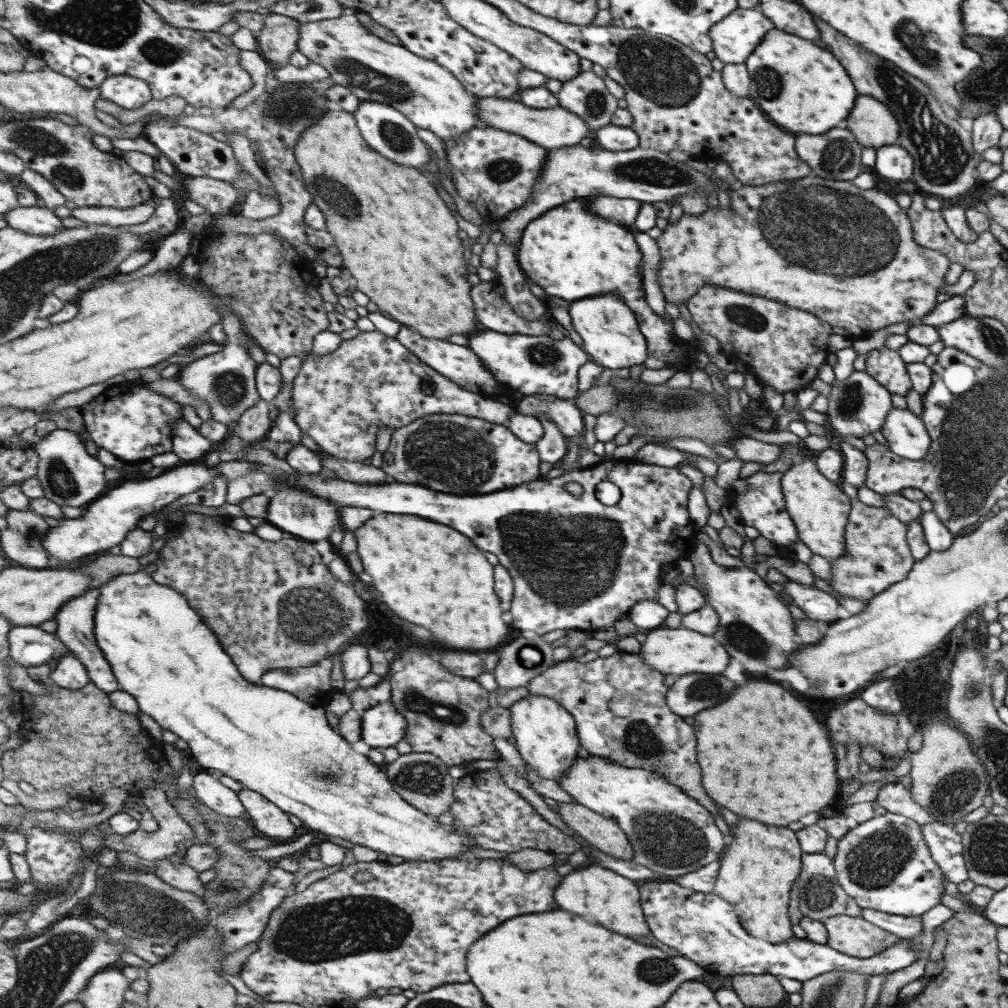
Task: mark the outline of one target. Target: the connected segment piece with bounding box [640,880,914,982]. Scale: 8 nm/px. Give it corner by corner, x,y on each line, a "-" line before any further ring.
673,880
640,883
644,914
653,936
685,958
691,959
713,976
724,978
736,975
773,975
805,982
832,970
858,972
867,976
889,974
909,966
914,961
914,950
909,941
897,941
874,957
855,958
841,954
826,944
791,936
777,944
755,938
741,926
732,906
716,894
695,892
679,886

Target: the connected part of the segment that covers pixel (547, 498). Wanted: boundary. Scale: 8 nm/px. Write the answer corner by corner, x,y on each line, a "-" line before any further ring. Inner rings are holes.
624,458
621,459
610,459
609,461
602,461
598,464
594,465
592,468
579,468
578,470
571,470
566,472
563,476
560,476
559,478
539,478
536,481
533,482
526,482
525,484
522,484
521,486
516,486
512,489
505,489
501,490
501,492
491,493
491,494
485,494
485,496
469,496
469,498
461,498
461,496
455,496
455,494
441,494
441,492
435,492
435,490
431,490
431,488
425,488
425,486
413,486
413,484
405,484
405,482
391,482
391,484
375,484
375,486
367,486
367,484
361,484
358,482
349,482
345,479
339,479
337,476
325,480
321,474
307,474
307,473
299,473
297,472
295,475
291,476
289,484
290,486
298,486
298,488
306,488
308,492
312,492
315,496
318,496
319,498
324,498
325,500
332,500
335,504
342,507
349,507
349,506
357,506
357,508
373,508
375,512
391,512
391,514
415,514
415,516
423,516
423,518
431,518
433,522
441,522
441,524
447,524
447,526
453,526
455,530
461,530
465,536
469,536
469,538
473,538
473,542
477,542
477,546
481,546
481,550
489,550
489,552
493,552
493,554
497,554
499,562
511,573
511,576
513,577
514,581
514,587
515,587
515,595
513,600
513,608
511,608
511,614
513,614
513,626
517,626
517,628
521,628
521,630
533,630
537,635
541,634
547,634
548,632
553,632
553,630
577,630
577,631
584,631
587,634
592,634
595,631
606,629
608,627
614,627
615,622
617,620
628,618
629,610
635,606
635,604
638,604
639,602
643,602
643,600
653,600
653,602
657,602
657,586
659,584
663,584
665,580
662,580
662,576
657,576
657,572
659,572
659,568
661,568
661,564
671,564
671,560
677,560
677,558
689,558
691,552
693,552
694,548
696,547
695,539
693,538
693,524
691,524
691,519
689,516
687,516
687,510
685,510
685,502
687,502
687,494
689,494
689,488
691,488
691,482
683,476
683,474
679,473
675,467
667,468
665,466
657,466
655,464
647,464
647,463
641,463
637,461
630,461
-
603,480
609,480
613,482
613,484
616,484
621,488
622,490
622,499
619,501
619,504
616,504
615,506
605,506
603,502
601,502
596,495
596,490
599,484
603,482
-
570,482
578,482
583,486
584,493
581,496
574,496
574,494
571,494
566,488
567,484

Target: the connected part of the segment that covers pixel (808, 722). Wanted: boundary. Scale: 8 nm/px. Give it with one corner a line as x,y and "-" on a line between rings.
747,678
721,706
701,710
693,718
705,790
719,806
743,818
787,826
835,800
835,756
827,732
785,688

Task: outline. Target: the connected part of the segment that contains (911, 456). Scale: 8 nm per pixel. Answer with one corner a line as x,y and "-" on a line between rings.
892,406
880,432
887,442
886,447
902,461
921,460
929,450
930,436
922,420
906,406
902,409

